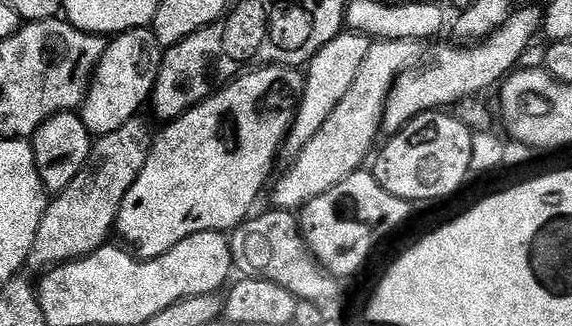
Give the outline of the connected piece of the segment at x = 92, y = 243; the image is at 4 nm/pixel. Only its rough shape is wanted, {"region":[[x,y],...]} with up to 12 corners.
{"region":[[143,118],[92,143],[48,203],[26,262],[58,268],[108,243],[149,158]]}

